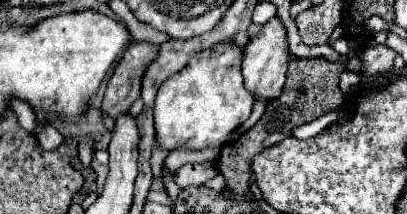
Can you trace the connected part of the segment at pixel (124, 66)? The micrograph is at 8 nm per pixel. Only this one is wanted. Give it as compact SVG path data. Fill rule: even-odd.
M134 41L118 61L114 75L108 81L102 111L110 117L118 117L128 111L130 105L140 97L140 85L146 69L158 59L160 47L148 41Z

